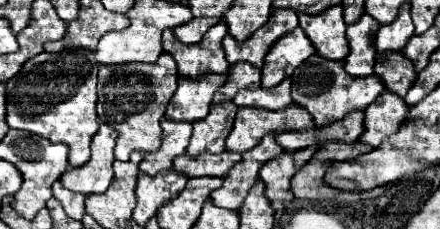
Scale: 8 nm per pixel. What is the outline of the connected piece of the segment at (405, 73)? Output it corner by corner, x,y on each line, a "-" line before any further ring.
390,52
386,56
378,56
374,74
382,78
386,90
390,90
402,98
406,94
406,90
412,86
416,72
412,70
412,62
400,54
402,52

